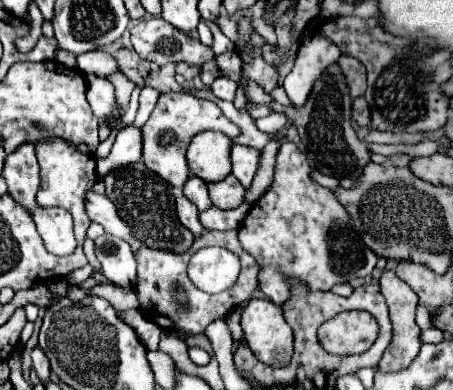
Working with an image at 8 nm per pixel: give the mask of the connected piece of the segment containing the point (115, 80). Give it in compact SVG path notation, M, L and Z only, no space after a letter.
M114 74L110 78L110 82L114 84L116 88L116 102L118 102L118 112L124 114L126 106L128 106L128 100L130 100L130 94L134 90L134 82L128 80L124 74Z

